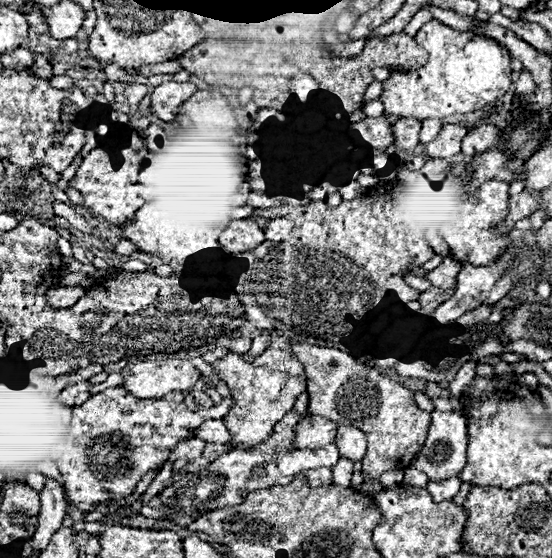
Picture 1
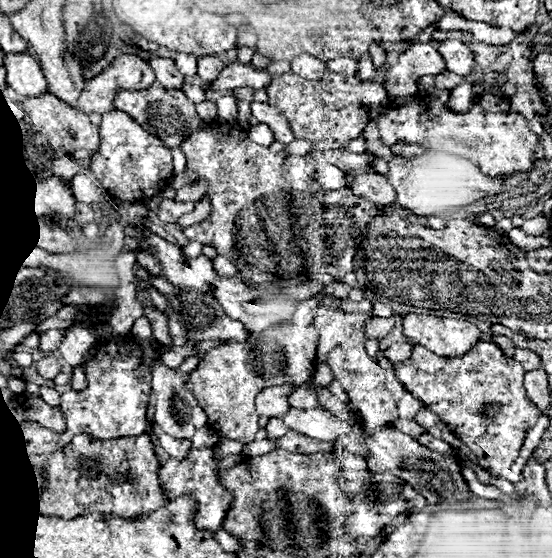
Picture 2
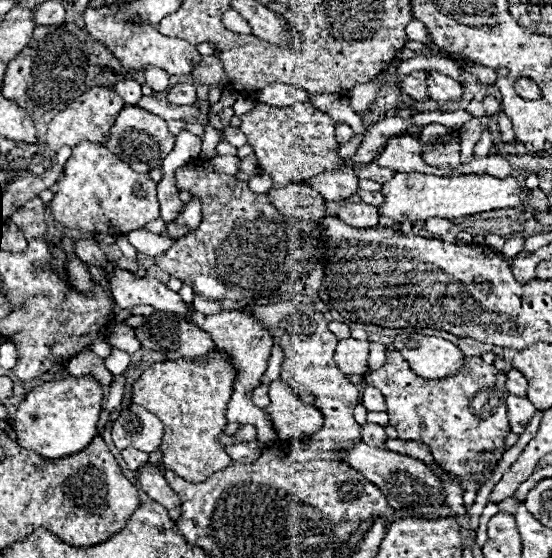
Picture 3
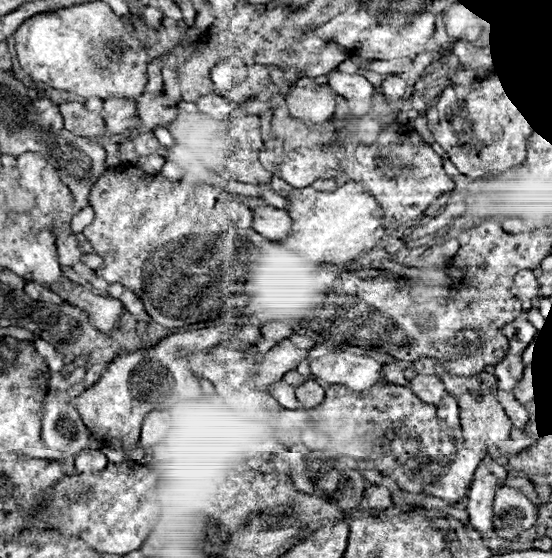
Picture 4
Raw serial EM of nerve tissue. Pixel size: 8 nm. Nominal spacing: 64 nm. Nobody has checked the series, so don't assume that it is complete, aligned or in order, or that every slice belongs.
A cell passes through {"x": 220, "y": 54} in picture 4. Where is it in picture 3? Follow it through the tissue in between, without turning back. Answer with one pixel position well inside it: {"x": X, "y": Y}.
{"x": 351, "y": 27}

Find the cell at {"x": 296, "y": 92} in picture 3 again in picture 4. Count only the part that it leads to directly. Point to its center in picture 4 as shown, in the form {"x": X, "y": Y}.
{"x": 215, "y": 106}

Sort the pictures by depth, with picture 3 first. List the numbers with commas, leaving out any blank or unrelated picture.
3, 2, 1, 4

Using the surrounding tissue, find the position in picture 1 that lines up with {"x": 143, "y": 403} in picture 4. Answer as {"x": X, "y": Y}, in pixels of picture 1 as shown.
{"x": 364, "y": 420}

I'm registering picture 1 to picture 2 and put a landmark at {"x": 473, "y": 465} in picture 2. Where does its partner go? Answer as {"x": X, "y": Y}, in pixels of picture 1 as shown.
{"x": 143, "y": 489}

